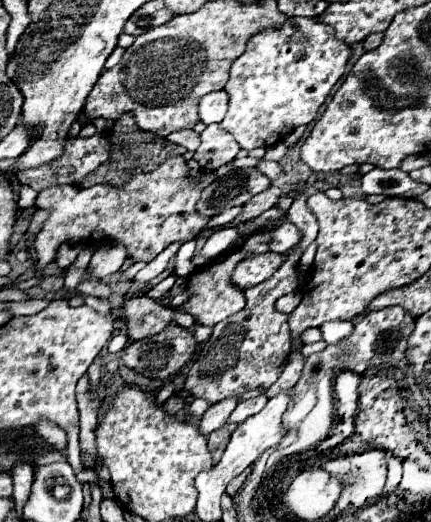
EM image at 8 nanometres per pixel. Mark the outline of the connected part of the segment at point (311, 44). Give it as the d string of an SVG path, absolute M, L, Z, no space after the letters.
M288 18L278 28L258 30L248 40L242 56L236 58L236 62L230 66L230 80L224 88L230 94L230 108L220 128L230 132L244 150L274 146L276 142L284 140L284 136L294 128L316 120L320 106L326 102L334 84L342 78L348 58L350 46L344 40L338 40L332 26L322 24L318 18Z

